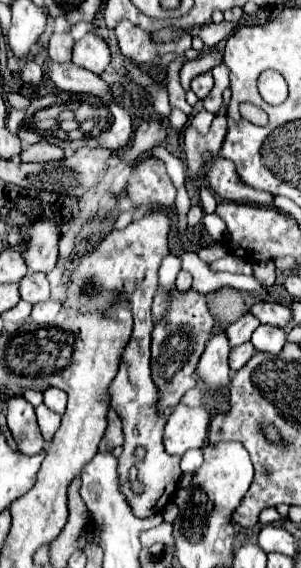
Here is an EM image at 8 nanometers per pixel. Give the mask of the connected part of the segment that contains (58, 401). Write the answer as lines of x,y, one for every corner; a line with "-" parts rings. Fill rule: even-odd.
48,387
44,391
44,405
48,409
52,409
54,413
62,415
64,409
66,409
66,393
62,393
62,389
56,389
56,387

